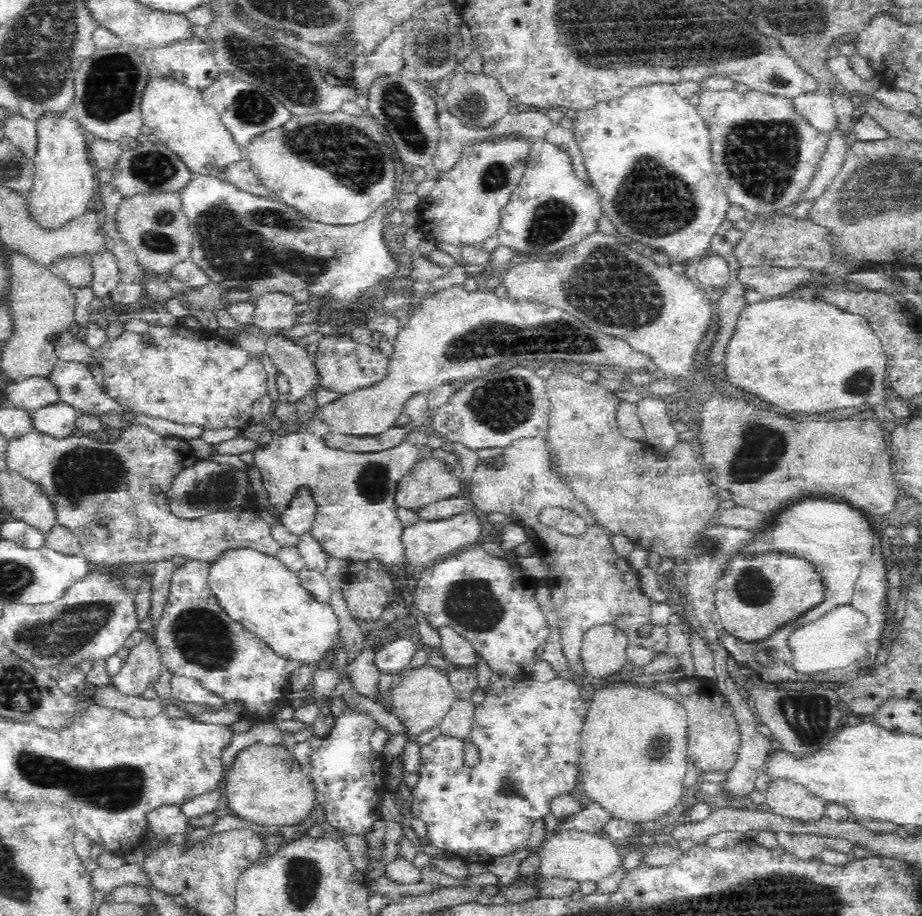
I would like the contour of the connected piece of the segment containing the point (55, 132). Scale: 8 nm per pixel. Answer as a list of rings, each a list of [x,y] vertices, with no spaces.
[[[73,114],[62,117],[49,115],[44,119],[36,121],[39,148],[34,158],[35,175],[33,176],[33,187],[25,200],[25,210],[28,210],[30,219],[44,231],[58,231],[72,220],[80,219],[88,212],[88,202],[96,193],[97,177],[92,173],[92,164],[88,155],[88,146],[84,128],[78,124]]]

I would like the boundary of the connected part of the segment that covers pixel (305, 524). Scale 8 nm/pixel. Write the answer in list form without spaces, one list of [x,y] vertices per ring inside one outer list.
[[[300,486],[291,502],[284,505],[278,520],[298,536],[311,530],[315,521],[315,502],[305,486]]]

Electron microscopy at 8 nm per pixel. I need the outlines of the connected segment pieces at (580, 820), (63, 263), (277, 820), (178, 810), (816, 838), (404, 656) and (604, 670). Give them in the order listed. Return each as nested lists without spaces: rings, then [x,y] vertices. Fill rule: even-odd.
[[[592,801],[592,804],[584,807],[580,812],[560,821],[553,831],[545,834],[545,839],[551,833],[556,833],[562,829],[584,829],[585,831],[597,834],[612,819],[612,812],[604,808],[600,803]]]
[[[80,253],[79,255],[64,255],[58,257],[47,267],[60,280],[67,282],[71,287],[84,288],[91,286],[93,281],[92,255]]]
[[[253,744],[236,756],[232,770],[223,779],[227,811],[262,826],[298,824],[316,806],[317,795],[313,780],[295,760],[291,750],[281,744]]]
[[[181,804],[160,805],[147,814],[148,830],[160,838],[188,831],[188,820]]]
[[[778,831],[776,832],[776,836],[778,845],[805,860],[819,857],[819,854],[827,847],[825,836],[819,834],[796,834],[788,831]]]
[[[400,635],[400,638],[380,644],[374,653],[373,663],[382,673],[405,673],[416,650],[410,636]]]
[[[612,624],[590,628],[584,635],[579,652],[587,678],[598,680],[618,673],[626,666],[628,638]]]

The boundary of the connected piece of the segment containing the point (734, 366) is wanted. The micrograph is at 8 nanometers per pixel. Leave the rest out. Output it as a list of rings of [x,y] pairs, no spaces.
[[[772,297],[744,305],[737,318],[730,344],[725,348],[726,378],[738,390],[754,394],[766,404],[774,404],[788,412],[822,414],[828,410],[882,404],[889,388],[884,364],[887,356],[881,340],[870,323],[854,312],[840,310],[828,301],[802,300],[802,298]]]

